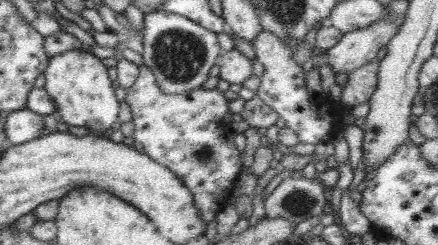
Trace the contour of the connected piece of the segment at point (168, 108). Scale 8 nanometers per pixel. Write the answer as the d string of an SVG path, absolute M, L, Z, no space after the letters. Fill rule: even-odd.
M141 65L137 81L131 88L127 89L127 96L125 96L124 101L131 108L134 124L132 137L137 147L155 162L166 166L177 178L182 180L185 188L191 191L194 205L207 225L219 211L229 204L228 201L237 188L236 181L243 169L239 157L241 152L233 143L235 133L230 124L223 121L225 116L229 114L228 104L230 102L228 100L229 98L218 89L203 90L202 87L183 95L165 94L157 87L157 81L155 81L155 75L151 69Z

